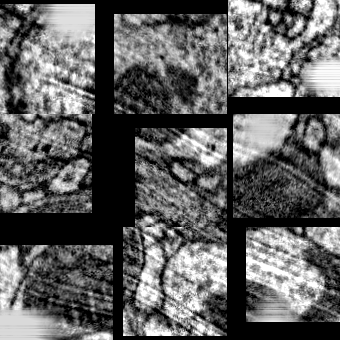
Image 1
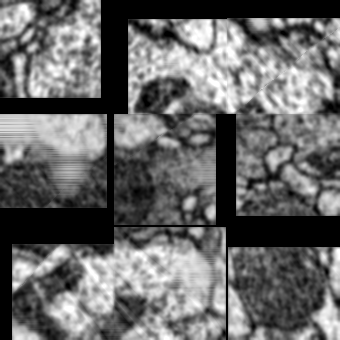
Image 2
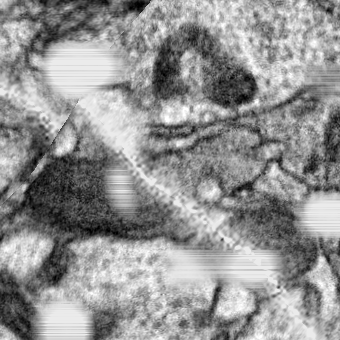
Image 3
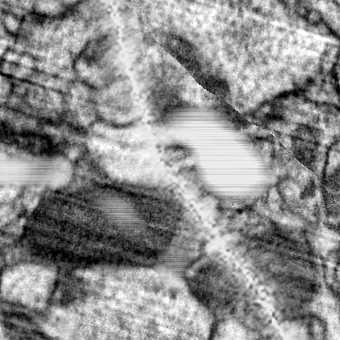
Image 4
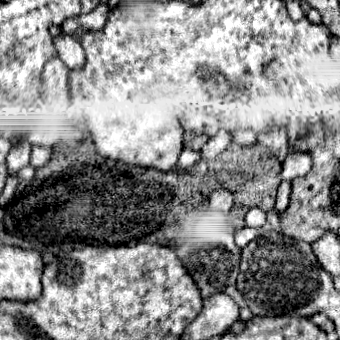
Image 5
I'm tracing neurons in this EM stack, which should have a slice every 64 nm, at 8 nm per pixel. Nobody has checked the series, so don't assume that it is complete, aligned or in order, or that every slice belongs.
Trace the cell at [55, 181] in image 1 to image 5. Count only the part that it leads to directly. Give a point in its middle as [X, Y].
[296, 165]

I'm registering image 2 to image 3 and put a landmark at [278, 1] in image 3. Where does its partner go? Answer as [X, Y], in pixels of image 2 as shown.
[251, 57]

